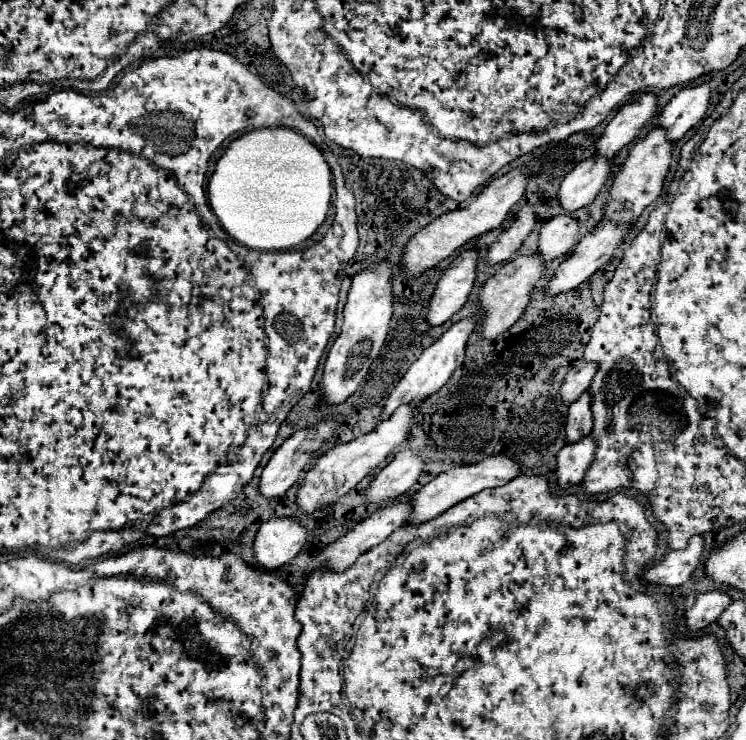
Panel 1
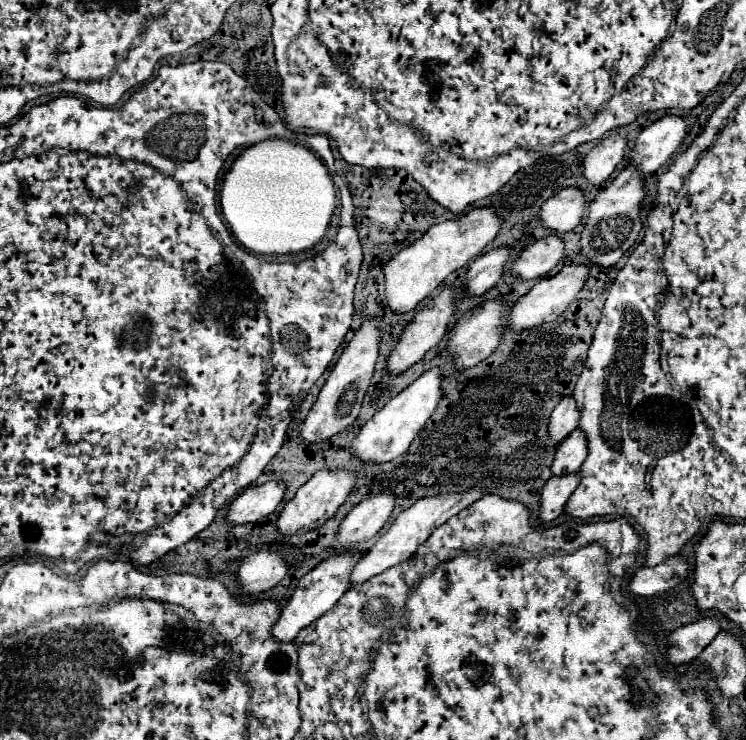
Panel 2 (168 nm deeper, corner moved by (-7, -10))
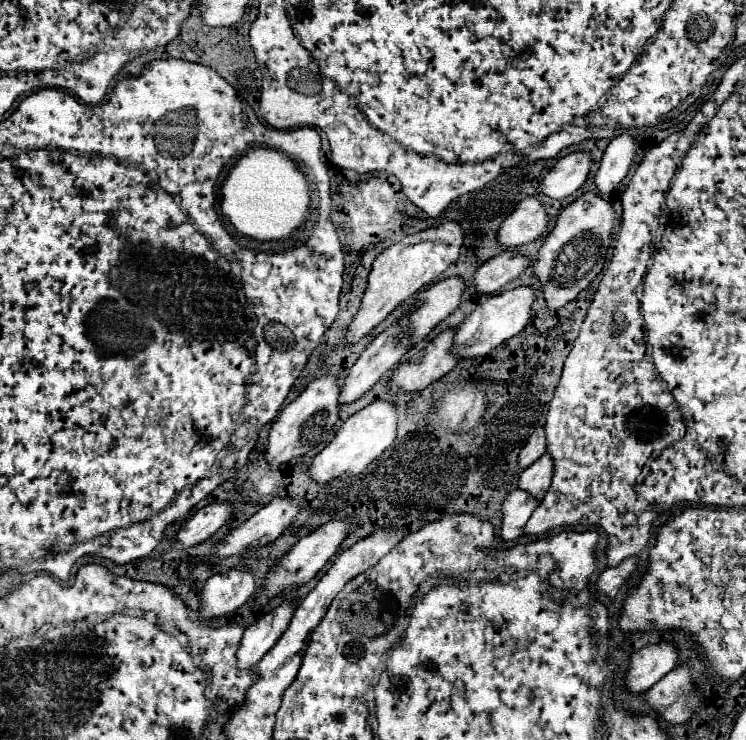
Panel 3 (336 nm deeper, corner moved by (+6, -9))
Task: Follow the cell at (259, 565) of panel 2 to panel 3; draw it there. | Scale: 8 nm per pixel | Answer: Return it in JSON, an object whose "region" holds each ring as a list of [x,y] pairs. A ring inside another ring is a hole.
{"region":[[[229,569],[213,575],[199,597],[199,613],[203,619],[217,619],[247,603],[255,587],[255,577],[249,571]]]}

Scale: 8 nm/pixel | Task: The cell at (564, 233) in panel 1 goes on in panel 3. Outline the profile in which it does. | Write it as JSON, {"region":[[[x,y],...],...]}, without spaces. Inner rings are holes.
{"region":[[[503,251],[489,261],[485,261],[473,275],[473,285],[477,293],[493,295],[497,293],[505,283],[513,281],[521,271],[525,271],[529,261],[523,255],[517,255],[513,251]]]}

